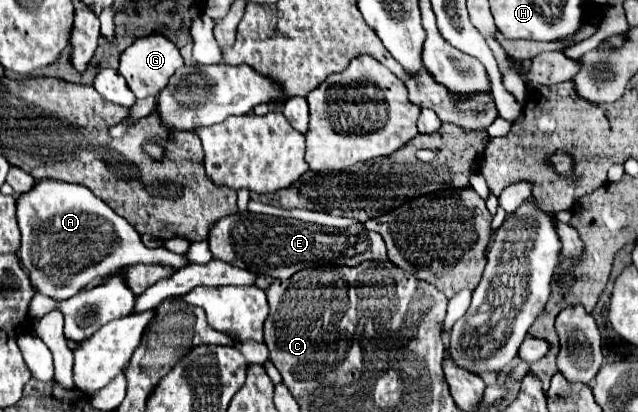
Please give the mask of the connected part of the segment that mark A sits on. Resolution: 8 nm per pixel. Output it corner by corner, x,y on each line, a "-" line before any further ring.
43,179
35,189
17,197
17,221
21,229
19,259
25,265
33,287
55,301
65,301
79,293
95,277
109,275
137,263
163,263
181,269
189,262
167,249
147,249
139,233
99,197
79,183

